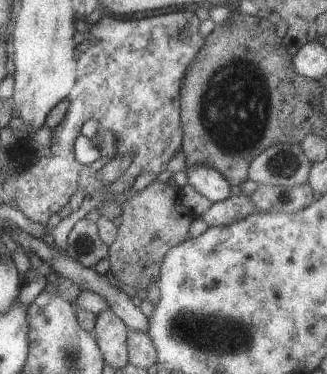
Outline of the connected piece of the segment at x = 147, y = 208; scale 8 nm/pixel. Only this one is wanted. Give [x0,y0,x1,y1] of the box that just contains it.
[108,179,193,290]

